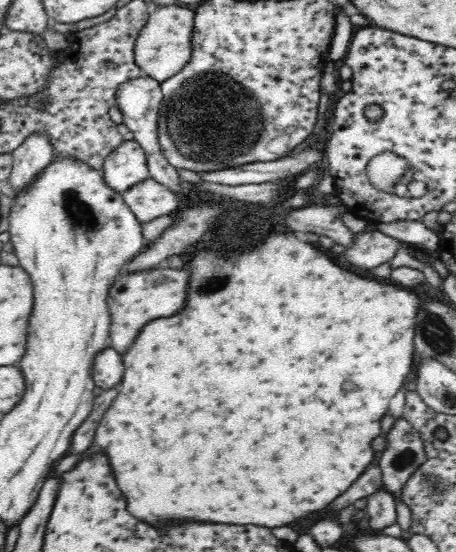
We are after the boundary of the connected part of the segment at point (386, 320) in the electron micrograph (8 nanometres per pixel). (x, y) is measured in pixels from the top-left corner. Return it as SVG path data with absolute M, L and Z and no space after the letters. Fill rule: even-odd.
M271 232L263 242L257 246L251 246L247 250L198 250L188 252L185 258L189 260L191 268L191 282L189 282L189 308L181 314L175 314L173 318L157 318L149 322L141 334L137 336L135 344L127 350L127 354L121 358L125 364L125 376L121 386L118 387L119 396L113 400L111 408L105 411L97 427L95 438L85 450L79 454L67 454L52 470L49 476L58 476L60 473L74 469L83 459L105 454L109 458L113 476L127 498L129 512L155 526L163 528L173 522L215 522L215 524L257 524L267 528L277 528L291 524L311 512L317 512L321 508L330 505L337 496L341 496L353 482L361 476L361 472L375 458L375 451L369 448L371 440L381 434L381 418L389 408L389 398L395 393L409 372L413 370L413 358L416 350L413 348L413 330L415 330L415 314L421 308L418 298L409 289L399 288L381 282L371 282L365 278L359 278L355 274L349 274L329 262L325 254L319 252L311 244L301 242L298 234L284 234ZM333 354L335 354L335 366L339 370L351 370L349 386L347 382L337 386L339 394L333 404ZM351 382L357 384L357 390L349 390Z

